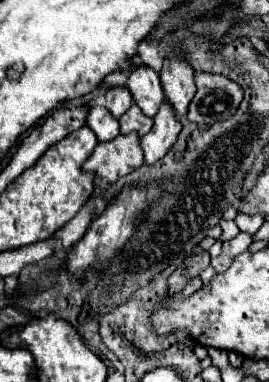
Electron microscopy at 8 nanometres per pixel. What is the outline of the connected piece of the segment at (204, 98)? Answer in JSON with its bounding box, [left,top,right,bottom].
[187,74,243,124]

